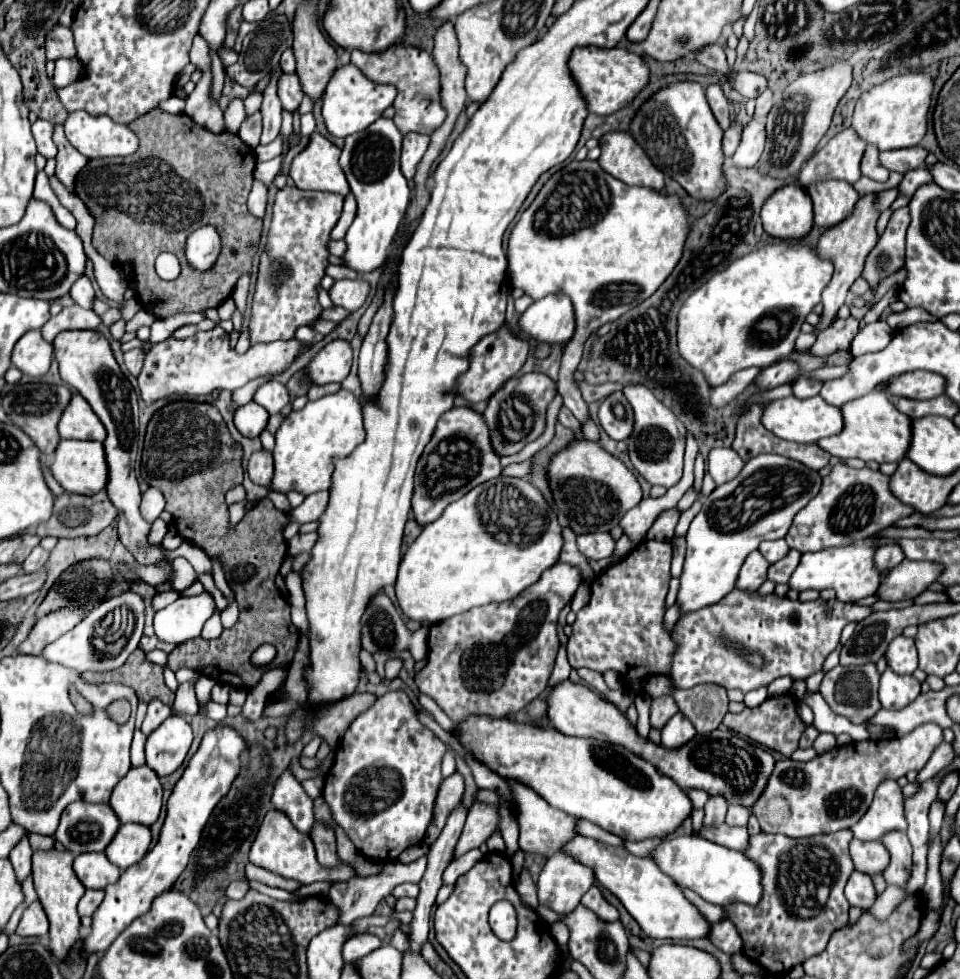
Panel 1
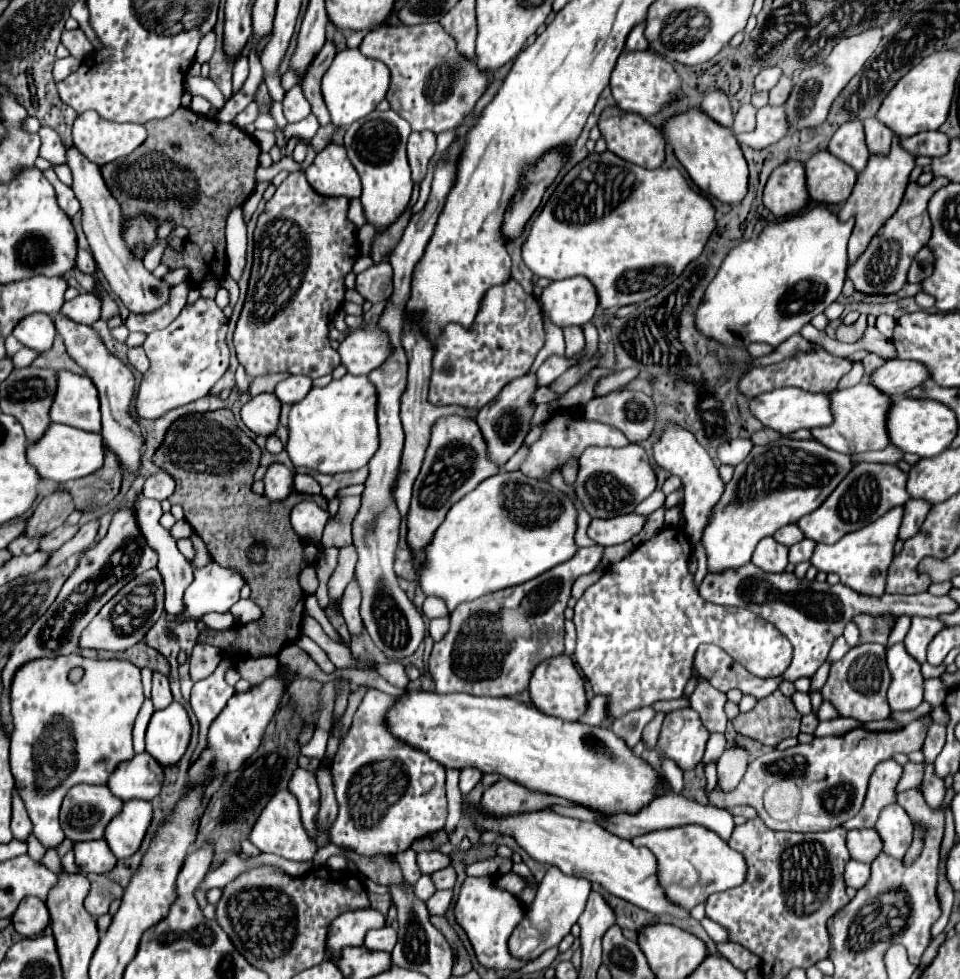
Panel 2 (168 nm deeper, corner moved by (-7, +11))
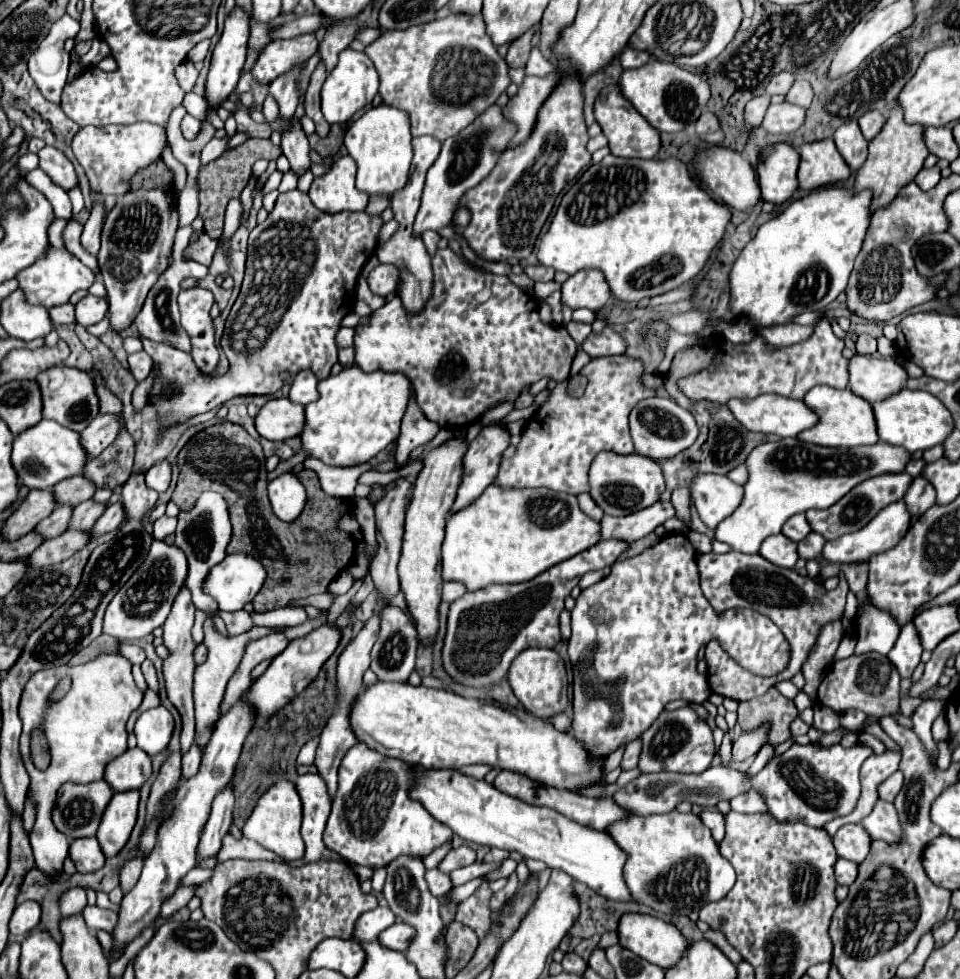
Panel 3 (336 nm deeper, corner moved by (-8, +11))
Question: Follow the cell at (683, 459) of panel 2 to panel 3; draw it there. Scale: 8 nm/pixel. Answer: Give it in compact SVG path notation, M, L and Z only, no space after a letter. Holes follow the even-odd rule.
M698 473L690 481L690 495L704 525L716 529L742 501L742 487L732 483L726 475Z

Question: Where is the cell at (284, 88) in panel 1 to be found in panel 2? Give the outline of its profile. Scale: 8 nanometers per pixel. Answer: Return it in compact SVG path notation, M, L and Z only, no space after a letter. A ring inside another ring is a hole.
M293 87L289 93L285 93L283 99L283 115L287 119L287 123L297 123L301 119L305 119L311 113L309 101L305 99L301 87Z

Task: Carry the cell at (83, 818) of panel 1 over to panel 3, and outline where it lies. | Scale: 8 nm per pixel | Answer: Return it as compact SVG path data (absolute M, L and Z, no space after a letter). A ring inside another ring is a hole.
M106 781L86 785L66 783L52 811L54 825L70 839L94 837L114 789Z

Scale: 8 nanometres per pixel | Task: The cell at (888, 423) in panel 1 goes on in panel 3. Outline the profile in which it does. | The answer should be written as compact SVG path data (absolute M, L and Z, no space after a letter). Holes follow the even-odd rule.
M812 387L806 393L806 405L818 413L820 421L808 431L802 431L798 439L824 447L860 447L878 443L876 419L872 405L866 399L860 399L850 389L834 389L834 387Z

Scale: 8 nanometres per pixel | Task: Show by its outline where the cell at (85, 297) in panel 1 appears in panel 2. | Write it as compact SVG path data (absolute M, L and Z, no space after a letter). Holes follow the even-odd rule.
M79 247L79 249L77 249L77 265L79 265L79 269L81 269L83 273L93 275L93 269L95 269L95 259L93 259L91 251L87 251L87 249Z

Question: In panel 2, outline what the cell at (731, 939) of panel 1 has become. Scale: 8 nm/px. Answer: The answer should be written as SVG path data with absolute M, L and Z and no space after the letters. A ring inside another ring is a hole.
M701 919L701 925L703 925L703 929L711 935L711 939L715 941L715 943L721 943L721 941L727 941L727 931L719 925L719 923L715 923L715 921L711 921L711 919Z

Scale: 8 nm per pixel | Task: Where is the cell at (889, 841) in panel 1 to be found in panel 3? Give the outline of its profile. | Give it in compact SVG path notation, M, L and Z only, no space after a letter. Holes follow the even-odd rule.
M878 801L872 813L862 821L862 827L872 839L882 839L886 843L898 843L902 839L902 825L894 803Z

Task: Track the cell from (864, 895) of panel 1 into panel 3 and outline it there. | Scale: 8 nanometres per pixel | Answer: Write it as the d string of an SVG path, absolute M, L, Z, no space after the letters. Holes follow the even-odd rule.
M838 859L836 863L836 881L840 885L852 885L858 877L858 865L850 863L846 859Z

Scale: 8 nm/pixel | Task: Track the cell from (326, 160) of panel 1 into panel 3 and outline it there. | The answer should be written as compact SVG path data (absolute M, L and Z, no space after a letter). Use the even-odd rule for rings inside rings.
M350 155L338 157L328 173L314 177L310 187L312 203L326 211L326 213L340 213L340 211L364 211L368 205L368 195L358 191L354 185L356 163Z

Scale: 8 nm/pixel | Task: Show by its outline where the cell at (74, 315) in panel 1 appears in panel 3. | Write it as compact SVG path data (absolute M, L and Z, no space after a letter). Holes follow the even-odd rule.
M86 295L76 303L76 321L84 327L96 325L106 317L106 313L108 313L108 301L102 297Z

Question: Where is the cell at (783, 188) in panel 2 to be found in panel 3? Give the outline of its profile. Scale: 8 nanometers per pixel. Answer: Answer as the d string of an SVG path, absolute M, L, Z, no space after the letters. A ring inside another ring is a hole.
M786 143L762 151L758 165L762 199L774 205L786 203L798 189L798 165L800 153Z

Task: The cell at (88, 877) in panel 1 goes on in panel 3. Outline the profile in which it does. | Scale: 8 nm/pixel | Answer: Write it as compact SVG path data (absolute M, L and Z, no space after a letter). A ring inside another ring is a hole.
M74 839L70 845L70 857L80 873L98 871L106 863L98 839Z

